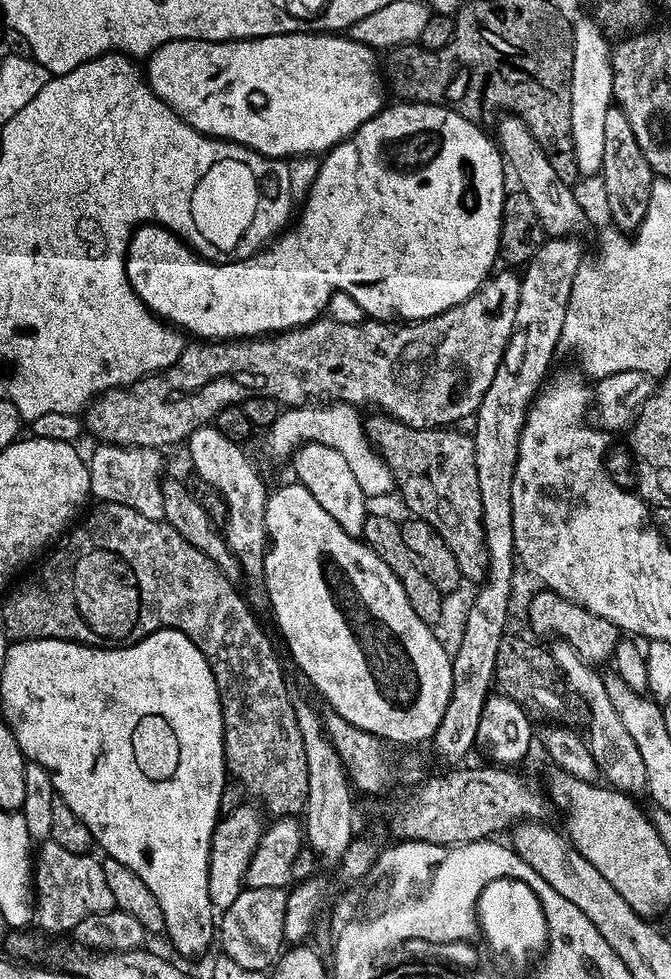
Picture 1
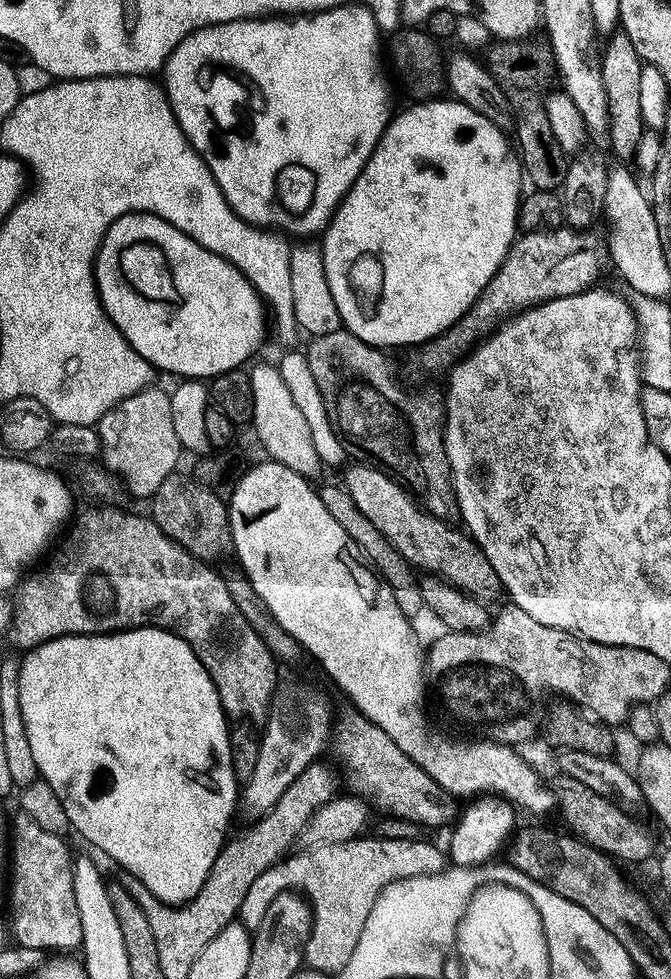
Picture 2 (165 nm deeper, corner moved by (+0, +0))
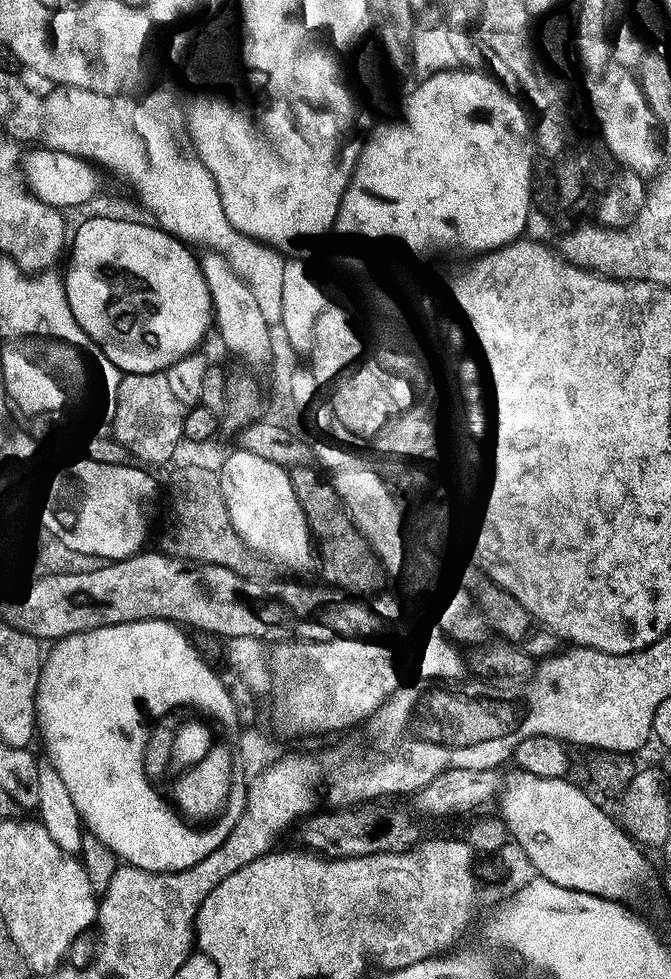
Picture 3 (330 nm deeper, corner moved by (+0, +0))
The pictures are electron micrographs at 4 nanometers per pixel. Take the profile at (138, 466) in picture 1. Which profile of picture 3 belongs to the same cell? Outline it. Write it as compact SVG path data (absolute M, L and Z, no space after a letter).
M129 372L120 377L116 409L110 414L110 432L118 442L122 442L122 446L126 446L129 457L135 458L141 465L164 464L175 454L176 447L184 440L185 411L185 405L180 404L178 398L174 398L164 372Z

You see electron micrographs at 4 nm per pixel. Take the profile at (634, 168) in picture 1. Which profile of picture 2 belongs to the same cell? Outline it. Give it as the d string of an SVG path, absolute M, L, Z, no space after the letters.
M623 30L613 31L605 40L608 41L604 44L604 57L601 58L600 64L598 60L598 71L602 86L606 90L606 102L608 103L608 134L606 140L607 143L612 143L613 150L622 159L631 161L640 146L641 138L646 135L646 125L640 116L639 108L639 74L642 61L639 54L634 50L634 42L630 42L630 38Z

